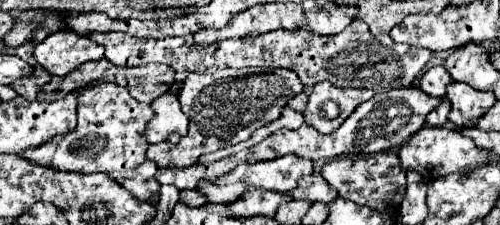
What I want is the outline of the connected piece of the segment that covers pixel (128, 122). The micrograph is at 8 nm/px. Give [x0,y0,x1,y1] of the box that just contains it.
[21,83,159,203]

